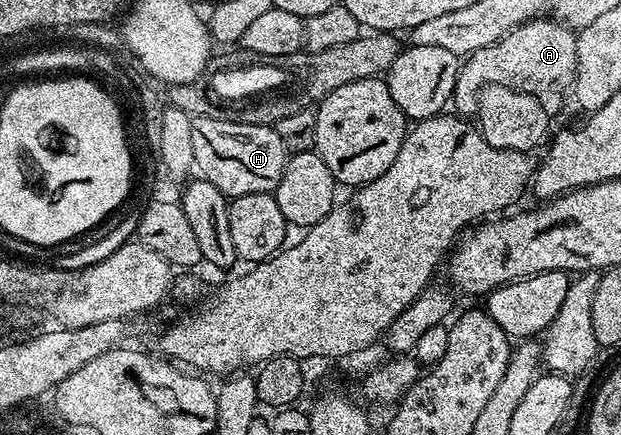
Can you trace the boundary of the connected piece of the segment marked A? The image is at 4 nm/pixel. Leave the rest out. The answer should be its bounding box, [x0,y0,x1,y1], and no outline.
[452,18,577,116]

